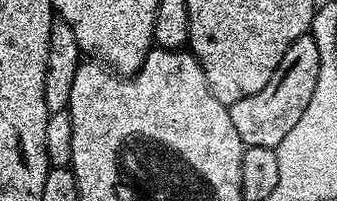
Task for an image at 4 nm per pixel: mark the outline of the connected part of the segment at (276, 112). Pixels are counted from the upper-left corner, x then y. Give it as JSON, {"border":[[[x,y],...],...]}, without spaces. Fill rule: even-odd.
{"border":[[[312,36],[295,40],[291,48],[279,60],[279,68],[275,68],[275,76],[255,92],[255,96],[243,96],[235,105],[229,107],[231,124],[235,124],[235,132],[239,132],[246,146],[259,148],[275,148],[299,124],[299,116],[307,112],[307,104],[311,104],[311,96],[315,96],[315,84],[319,80],[319,48]]]}

